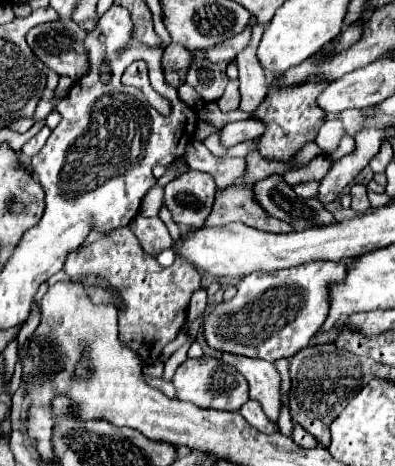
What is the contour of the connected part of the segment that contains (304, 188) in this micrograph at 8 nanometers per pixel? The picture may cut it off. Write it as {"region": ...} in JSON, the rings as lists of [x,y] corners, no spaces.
{"region":[[[308,181],[305,183],[300,183],[293,187],[296,195],[301,197],[301,199],[311,199],[316,198],[318,193],[319,182]]]}

